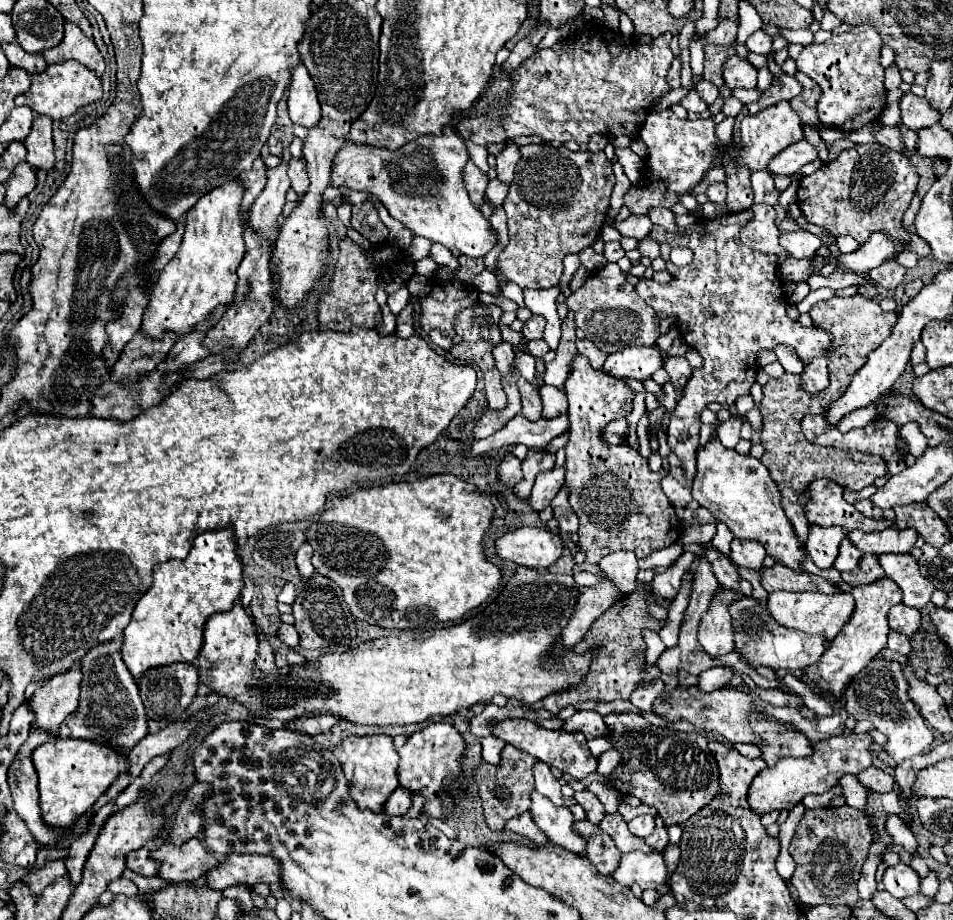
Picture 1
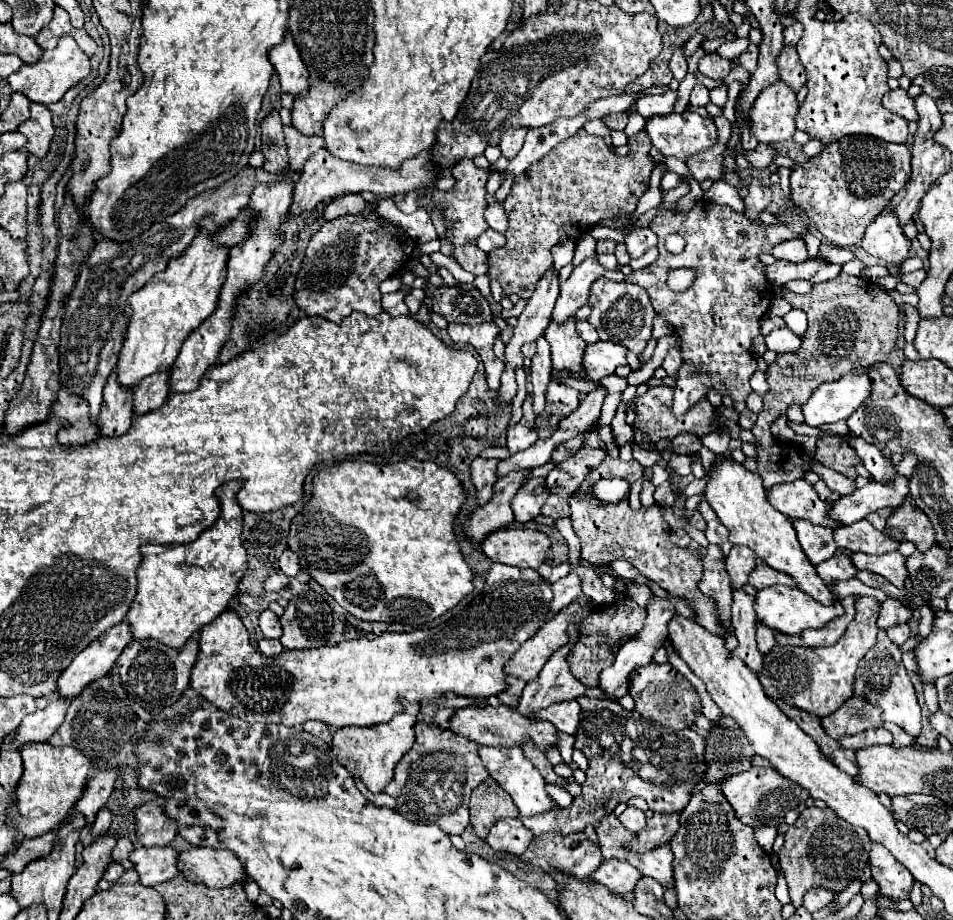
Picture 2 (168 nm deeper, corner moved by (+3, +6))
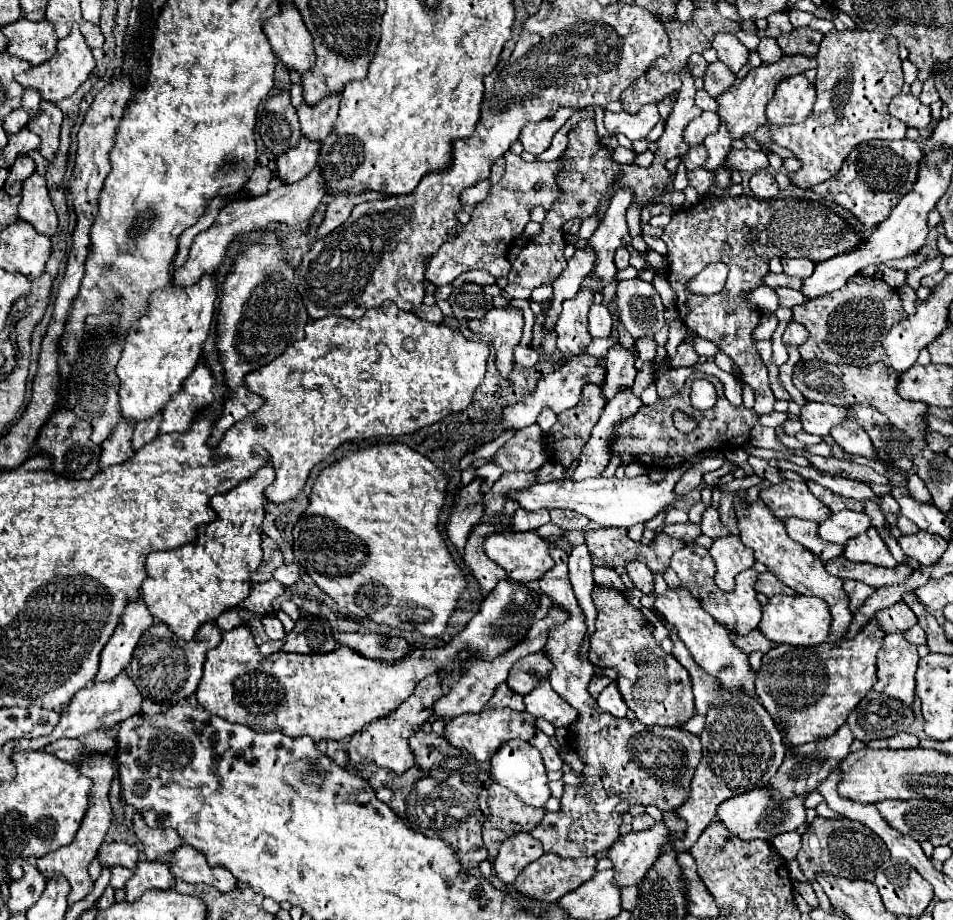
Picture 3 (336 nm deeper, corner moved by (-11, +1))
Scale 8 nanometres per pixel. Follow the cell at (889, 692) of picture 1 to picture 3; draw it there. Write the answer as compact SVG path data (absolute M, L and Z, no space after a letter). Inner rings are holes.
M890 633L884 637L884 645L878 651L878 683L874 685L874 691L890 695L892 699L898 699L906 703L906 707L914 705L914 673L918 665L918 651L916 645L908 643L904 639L904 633Z

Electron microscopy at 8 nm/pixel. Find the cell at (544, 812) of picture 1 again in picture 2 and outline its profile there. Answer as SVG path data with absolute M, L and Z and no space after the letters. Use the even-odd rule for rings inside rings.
M480 746L478 748L478 754L480 754L480 760L482 764L486 766L490 778L500 786L504 788L512 802L516 804L516 808L520 810L520 816L536 816L544 810L552 810L556 808L558 804L548 796L546 792L546 782L542 778L542 774L534 768L534 764L524 756L522 748L520 746L512 746L512 748L506 748L506 746Z

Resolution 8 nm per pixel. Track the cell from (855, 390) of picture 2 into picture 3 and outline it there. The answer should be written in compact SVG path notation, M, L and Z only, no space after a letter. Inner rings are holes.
M808 403L802 407L800 423L806 433L812 435L828 435L832 427L842 423L842 419L850 417L850 407L834 407L826 403Z

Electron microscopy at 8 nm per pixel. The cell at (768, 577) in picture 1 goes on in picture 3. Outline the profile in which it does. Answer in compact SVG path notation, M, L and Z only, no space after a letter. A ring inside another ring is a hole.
M768 571L758 575L758 583L754 585L754 589L756 589L758 593L766 593L768 597L772 597L772 595L776 595L776 593L782 593L782 595L796 595L794 589L786 587L784 583L780 583L780 579L776 579L774 575L770 575Z

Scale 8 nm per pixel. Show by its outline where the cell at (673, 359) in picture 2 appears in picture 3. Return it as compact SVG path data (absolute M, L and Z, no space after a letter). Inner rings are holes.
M680 343L678 351L672 359L672 367L692 367L698 363L698 353L692 349L690 343Z

